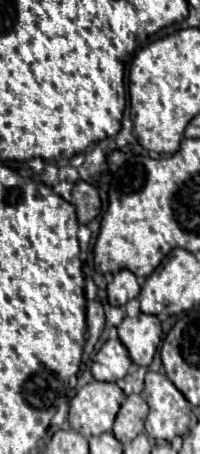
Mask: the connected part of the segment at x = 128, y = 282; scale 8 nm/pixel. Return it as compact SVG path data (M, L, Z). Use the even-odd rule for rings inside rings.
M119 271L107 285L107 301L113 307L125 305L129 299L135 299L137 295L139 295L139 283L131 271Z

